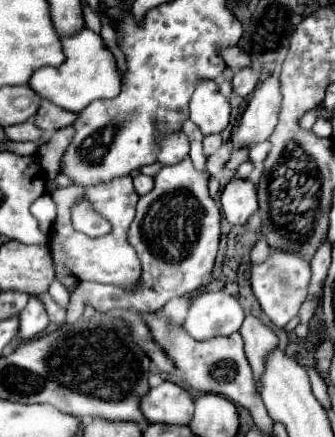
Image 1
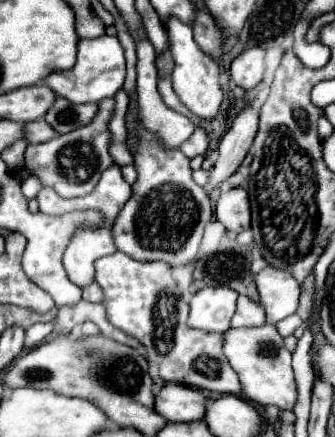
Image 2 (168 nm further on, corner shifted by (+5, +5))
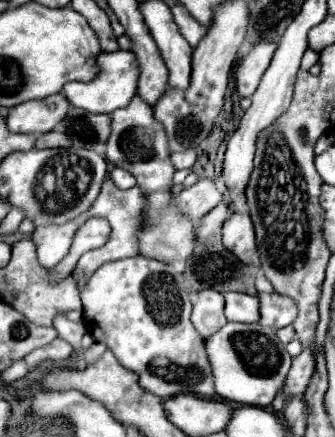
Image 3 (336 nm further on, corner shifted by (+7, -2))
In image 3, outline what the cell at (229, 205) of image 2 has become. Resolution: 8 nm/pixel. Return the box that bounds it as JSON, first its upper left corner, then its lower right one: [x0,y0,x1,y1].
[222,212,256,264]

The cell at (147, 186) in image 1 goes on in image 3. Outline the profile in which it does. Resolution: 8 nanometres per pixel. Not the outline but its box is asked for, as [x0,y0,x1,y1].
[110,168,136,190]

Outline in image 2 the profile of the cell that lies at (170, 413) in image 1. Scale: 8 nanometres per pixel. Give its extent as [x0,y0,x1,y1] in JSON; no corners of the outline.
[156,383,206,421]

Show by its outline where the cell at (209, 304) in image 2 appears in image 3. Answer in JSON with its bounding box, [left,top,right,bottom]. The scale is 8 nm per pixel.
[192,290,226,338]

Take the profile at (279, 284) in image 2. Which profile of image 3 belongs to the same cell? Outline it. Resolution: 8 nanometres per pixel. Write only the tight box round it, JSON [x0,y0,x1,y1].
[260,292,296,328]

